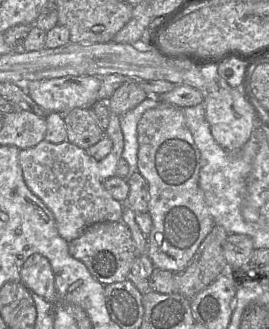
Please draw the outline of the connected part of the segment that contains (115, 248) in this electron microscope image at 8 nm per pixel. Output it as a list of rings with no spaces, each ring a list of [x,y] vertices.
[[[122,221],[98,222],[87,227],[79,237],[69,242],[69,253],[83,262],[104,286],[126,280],[132,263],[138,258],[131,231]]]

